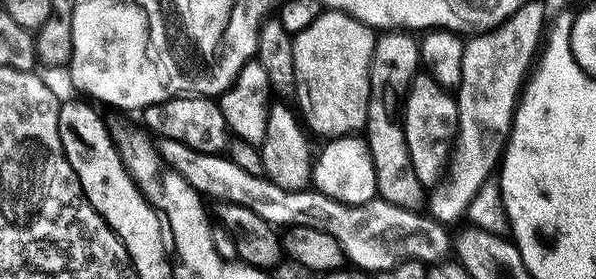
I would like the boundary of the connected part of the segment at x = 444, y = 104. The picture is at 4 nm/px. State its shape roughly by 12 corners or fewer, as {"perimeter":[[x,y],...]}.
{"perimeter":[[428,75],[403,98],[411,167],[432,187],[457,135],[454,94]]}

